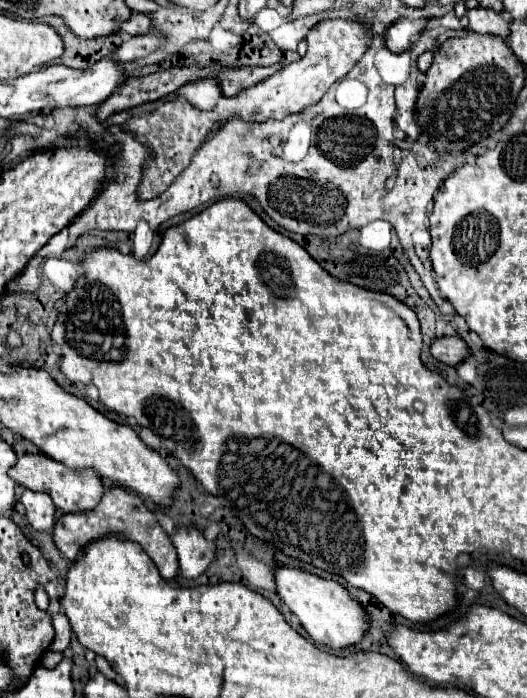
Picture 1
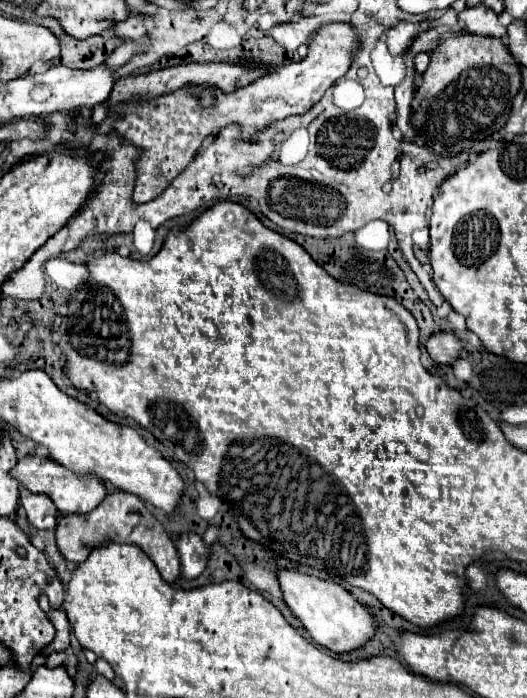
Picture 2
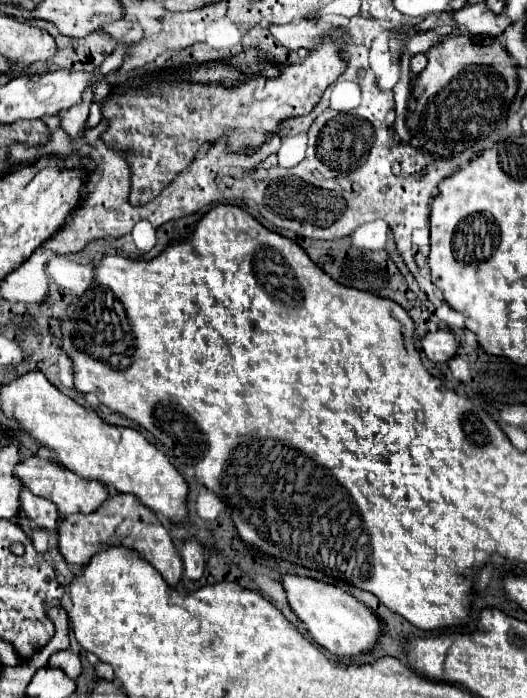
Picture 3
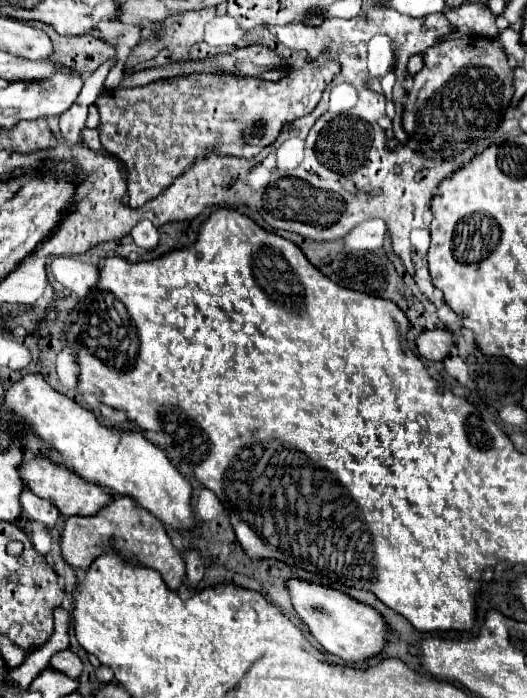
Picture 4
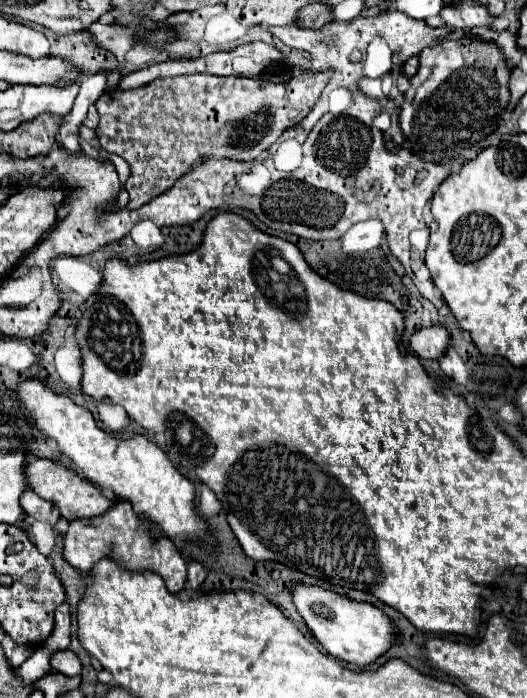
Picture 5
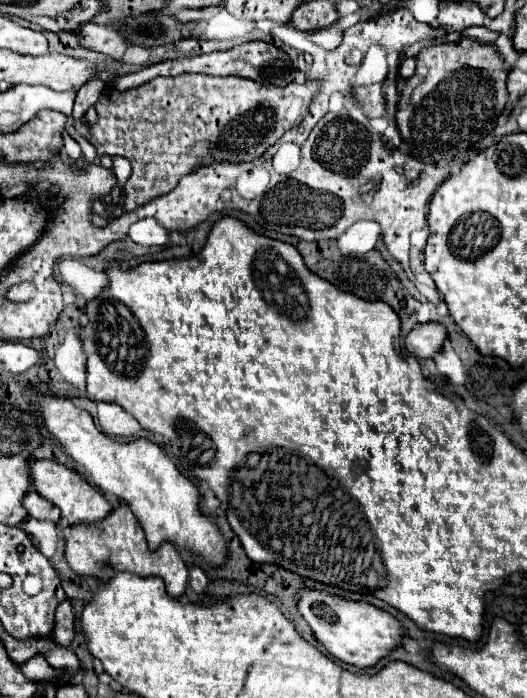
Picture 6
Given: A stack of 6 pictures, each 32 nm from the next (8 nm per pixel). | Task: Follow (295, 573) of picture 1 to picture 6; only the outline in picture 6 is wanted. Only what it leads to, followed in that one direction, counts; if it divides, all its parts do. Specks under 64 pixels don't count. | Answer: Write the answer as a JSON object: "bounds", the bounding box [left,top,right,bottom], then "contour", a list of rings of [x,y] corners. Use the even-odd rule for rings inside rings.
{"bounds":[296,588,404,668],"contour":[[[300,588],[296,606],[300,616],[310,624],[316,640],[338,660],[368,668],[374,666],[380,658],[384,658],[392,648],[400,646],[400,640],[404,636],[404,628],[396,618],[392,618],[388,612],[368,604],[368,602],[348,602],[346,598],[340,598],[336,594],[314,590],[314,588]]]}

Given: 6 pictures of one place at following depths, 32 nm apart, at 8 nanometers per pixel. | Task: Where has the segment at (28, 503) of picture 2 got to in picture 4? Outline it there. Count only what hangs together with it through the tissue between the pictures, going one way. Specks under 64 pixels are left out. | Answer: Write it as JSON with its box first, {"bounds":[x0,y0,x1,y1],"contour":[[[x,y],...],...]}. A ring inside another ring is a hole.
{"bounds":[20,488,60,530],"contour":[[[28,488],[22,490],[20,504],[22,504],[22,510],[24,510],[24,514],[28,518],[32,518],[32,520],[36,520],[36,522],[40,522],[44,526],[48,526],[50,530],[56,526],[56,522],[60,518],[60,512],[58,512],[58,508],[52,502],[48,502],[44,498],[38,498]]]}

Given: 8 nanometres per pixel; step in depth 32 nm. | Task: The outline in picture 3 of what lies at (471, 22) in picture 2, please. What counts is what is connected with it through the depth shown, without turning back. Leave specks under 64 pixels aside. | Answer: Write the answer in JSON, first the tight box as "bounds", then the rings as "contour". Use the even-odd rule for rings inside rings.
{"bounds":[454,4,502,36],"contour":[[[466,4],[462,10],[454,12],[454,20],[460,28],[474,36],[502,36],[502,28],[496,24],[496,14],[486,4]]]}

